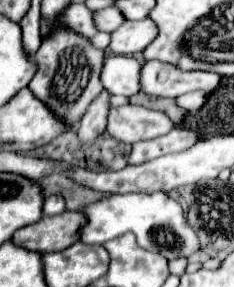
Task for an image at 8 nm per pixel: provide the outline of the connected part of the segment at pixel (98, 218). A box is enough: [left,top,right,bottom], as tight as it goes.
[80,192,198,260]

